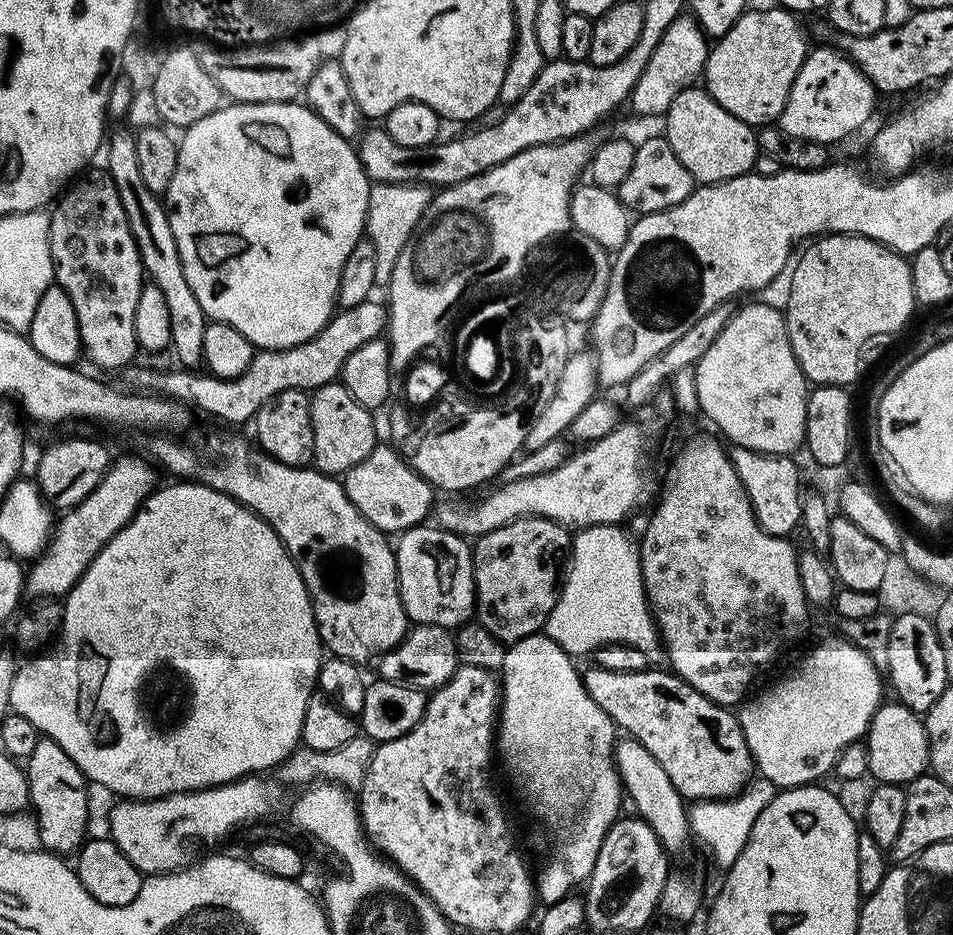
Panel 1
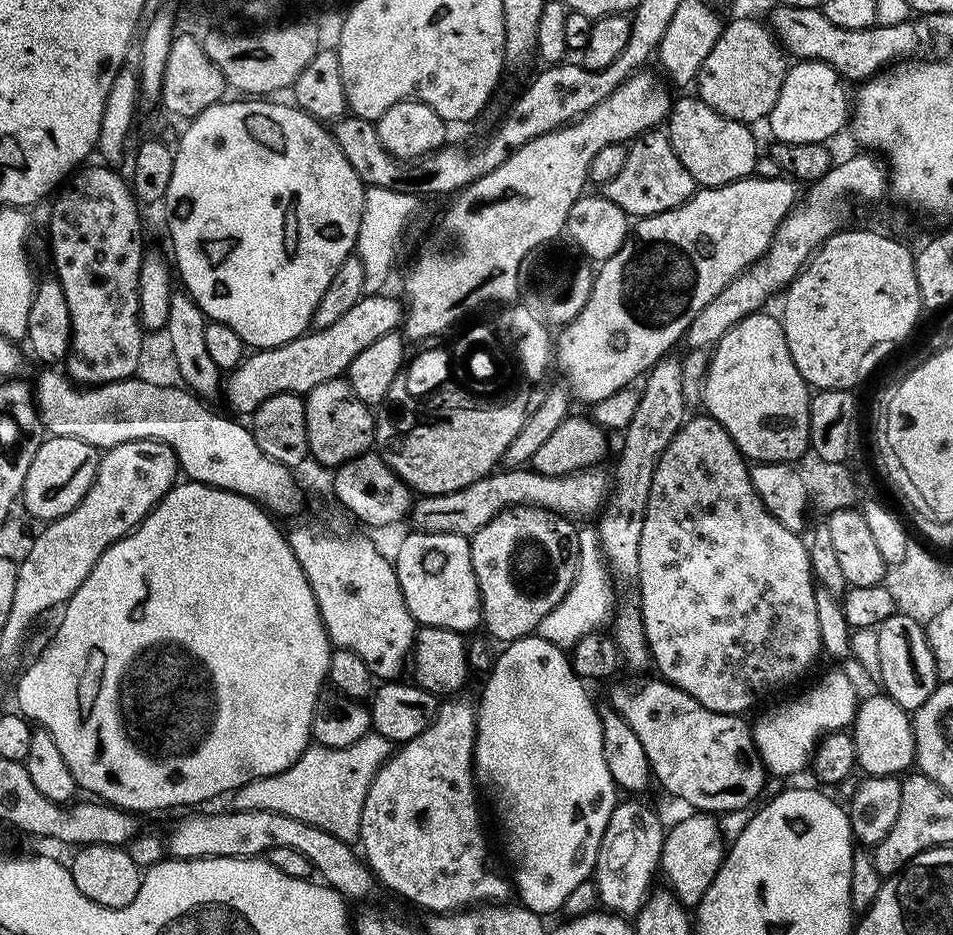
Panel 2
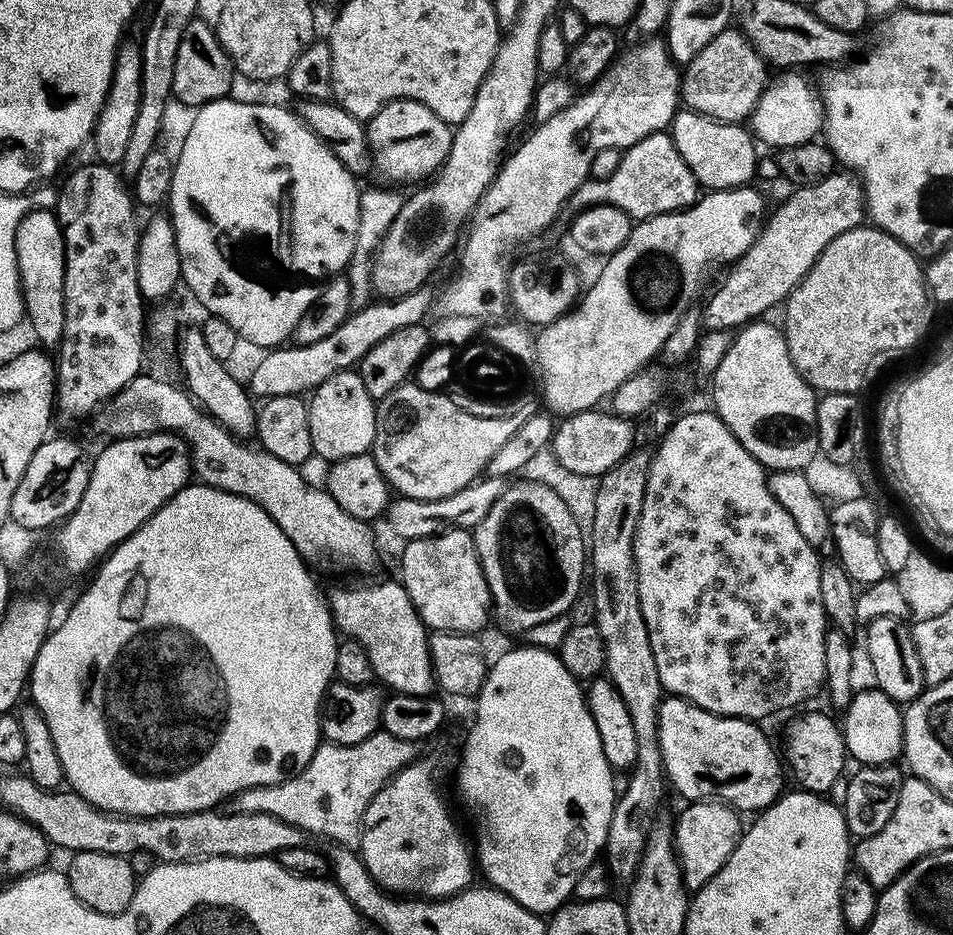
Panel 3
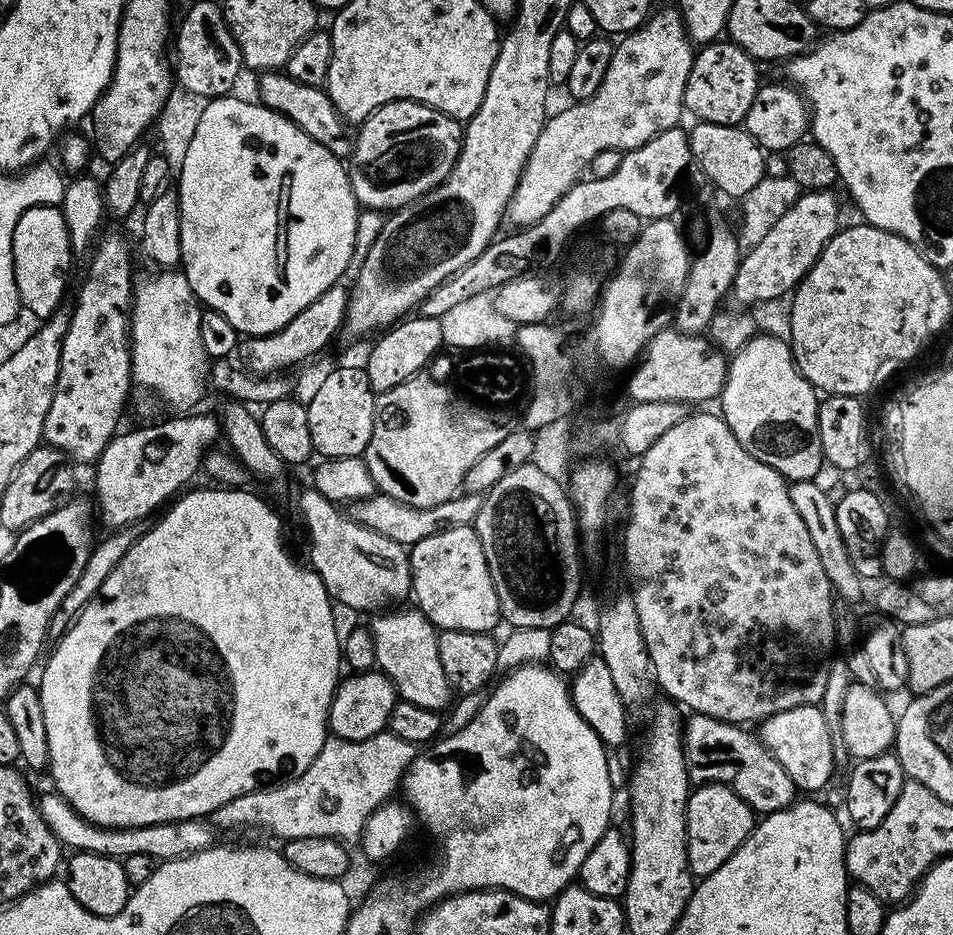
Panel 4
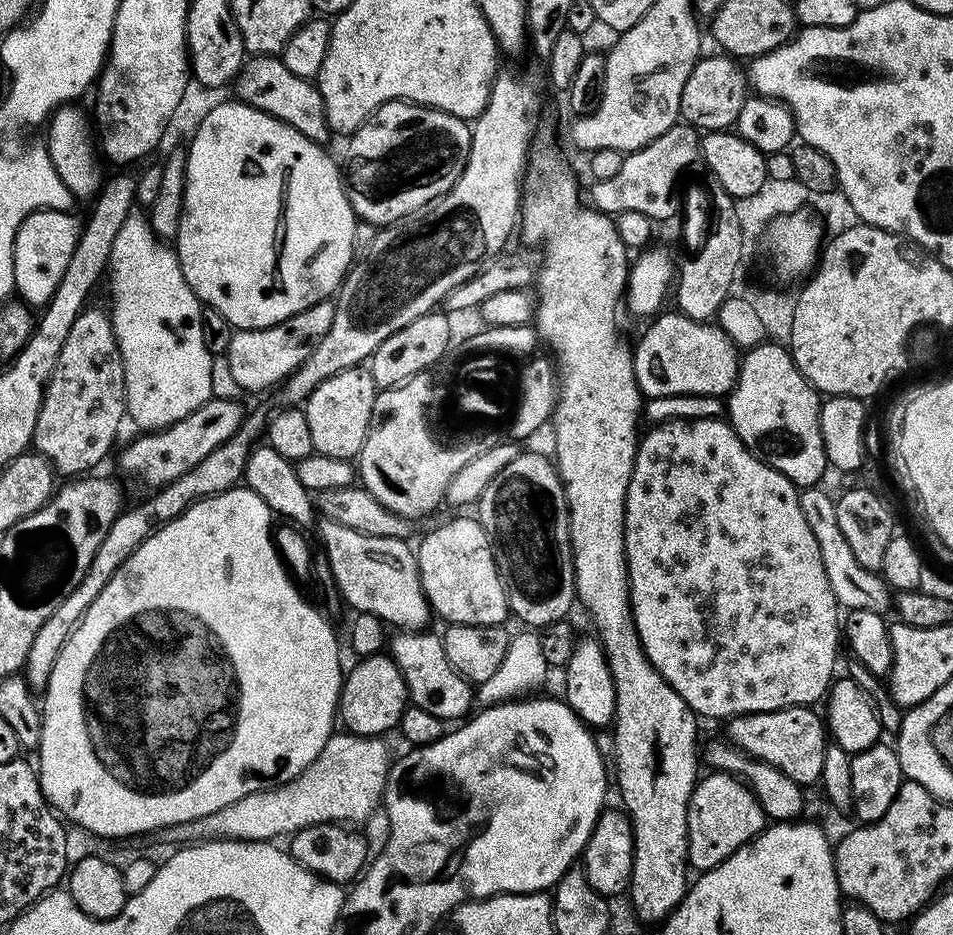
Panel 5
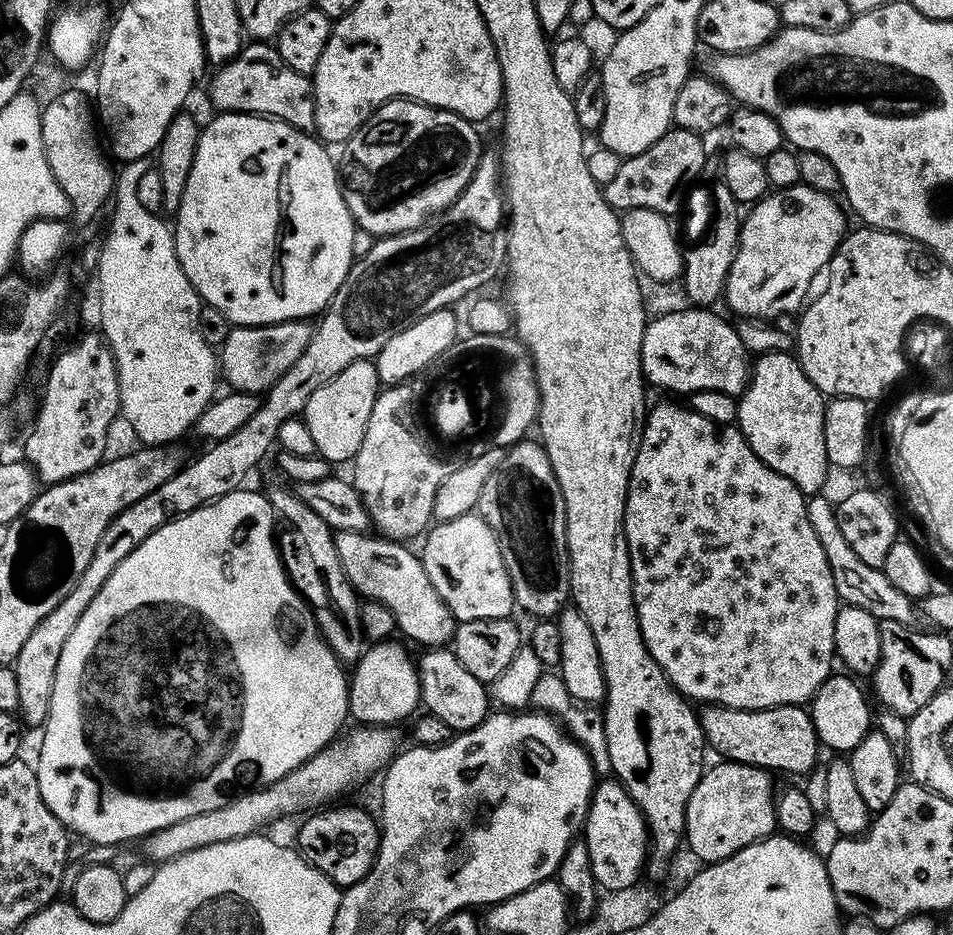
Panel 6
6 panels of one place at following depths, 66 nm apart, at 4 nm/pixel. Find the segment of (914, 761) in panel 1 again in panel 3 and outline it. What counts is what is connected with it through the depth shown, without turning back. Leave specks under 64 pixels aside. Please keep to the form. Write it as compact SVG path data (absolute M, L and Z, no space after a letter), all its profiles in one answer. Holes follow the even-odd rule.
M869 686L853 695L847 709L842 712L844 746L860 766L890 764L901 759L904 750L904 714L897 704L878 687Z

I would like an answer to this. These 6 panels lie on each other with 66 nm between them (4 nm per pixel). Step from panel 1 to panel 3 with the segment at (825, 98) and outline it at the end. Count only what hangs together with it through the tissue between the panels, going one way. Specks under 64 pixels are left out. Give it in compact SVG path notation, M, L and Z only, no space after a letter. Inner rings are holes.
M784 70L779 74L773 75L769 79L767 87L764 88L762 98L758 106L752 112L750 117L750 128L754 133L755 139L761 145L769 144L769 149L779 150L786 146L798 146L808 140L815 140L821 135L824 127L824 97L821 89L815 83L812 84L804 77L805 73L800 70Z

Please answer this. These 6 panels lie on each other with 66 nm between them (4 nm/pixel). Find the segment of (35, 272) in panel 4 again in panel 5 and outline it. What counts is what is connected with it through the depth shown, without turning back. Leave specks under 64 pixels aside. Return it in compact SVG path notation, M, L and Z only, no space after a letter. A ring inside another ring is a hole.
M45 211L40 217L40 225L36 228L35 215L26 217L18 226L13 240L15 295L29 306L47 306L58 290L58 282L62 282L62 274L66 274L66 266L70 266L70 257L74 254L74 246L82 231L81 225L67 211ZM36 232L44 244L36 244Z

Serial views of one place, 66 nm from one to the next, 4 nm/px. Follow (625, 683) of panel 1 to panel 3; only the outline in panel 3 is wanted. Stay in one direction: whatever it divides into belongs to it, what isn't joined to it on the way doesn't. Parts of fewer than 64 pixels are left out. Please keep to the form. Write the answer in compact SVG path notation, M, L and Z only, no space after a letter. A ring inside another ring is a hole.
M665 695L657 710L656 737L660 743L660 754L667 783L671 787L673 784L688 802L714 799L727 804L730 808L735 808L740 814L763 812L780 799L785 791L786 768L782 763L781 753L777 749L776 752L772 749L767 734L760 728L763 727L751 720L719 716L710 710L702 710L702 706L683 700L681 696Z

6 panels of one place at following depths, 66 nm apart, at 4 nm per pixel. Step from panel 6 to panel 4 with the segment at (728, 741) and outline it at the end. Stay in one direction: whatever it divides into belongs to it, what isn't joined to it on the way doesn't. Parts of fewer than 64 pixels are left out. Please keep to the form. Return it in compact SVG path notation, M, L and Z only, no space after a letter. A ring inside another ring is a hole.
M820 704L794 706L785 712L767 716L758 724L760 743L782 762L786 774L794 782L794 786L804 794L816 794L832 780L832 771L838 768L834 752L830 746L829 732L826 731L823 710Z

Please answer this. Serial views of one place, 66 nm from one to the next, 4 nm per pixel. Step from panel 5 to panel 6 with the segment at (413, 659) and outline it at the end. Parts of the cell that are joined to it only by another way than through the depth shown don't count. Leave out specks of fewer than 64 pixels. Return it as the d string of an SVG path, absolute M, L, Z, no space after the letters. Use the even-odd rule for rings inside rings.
M445 646L443 648L430 648L424 651L421 651L421 656L418 656L418 671L420 673L420 698L423 704L423 707L426 709L427 715L437 716L442 718L442 722L446 722L446 726L452 728L453 733L459 734L461 732L469 732L474 726L478 726L484 720L487 720L490 715L490 692L489 689L482 683L478 678L474 678L474 674L470 674L470 670L466 670L466 666L462 666L462 662L458 662L456 653L452 651L451 647Z

